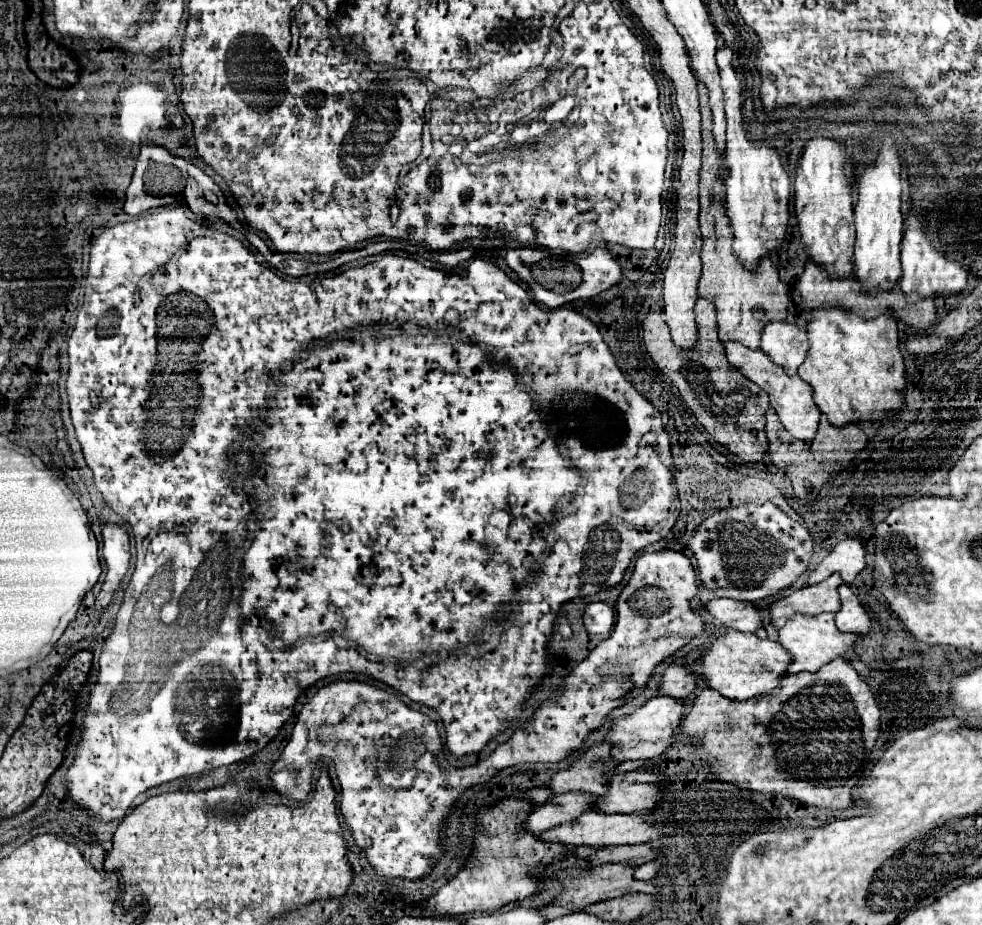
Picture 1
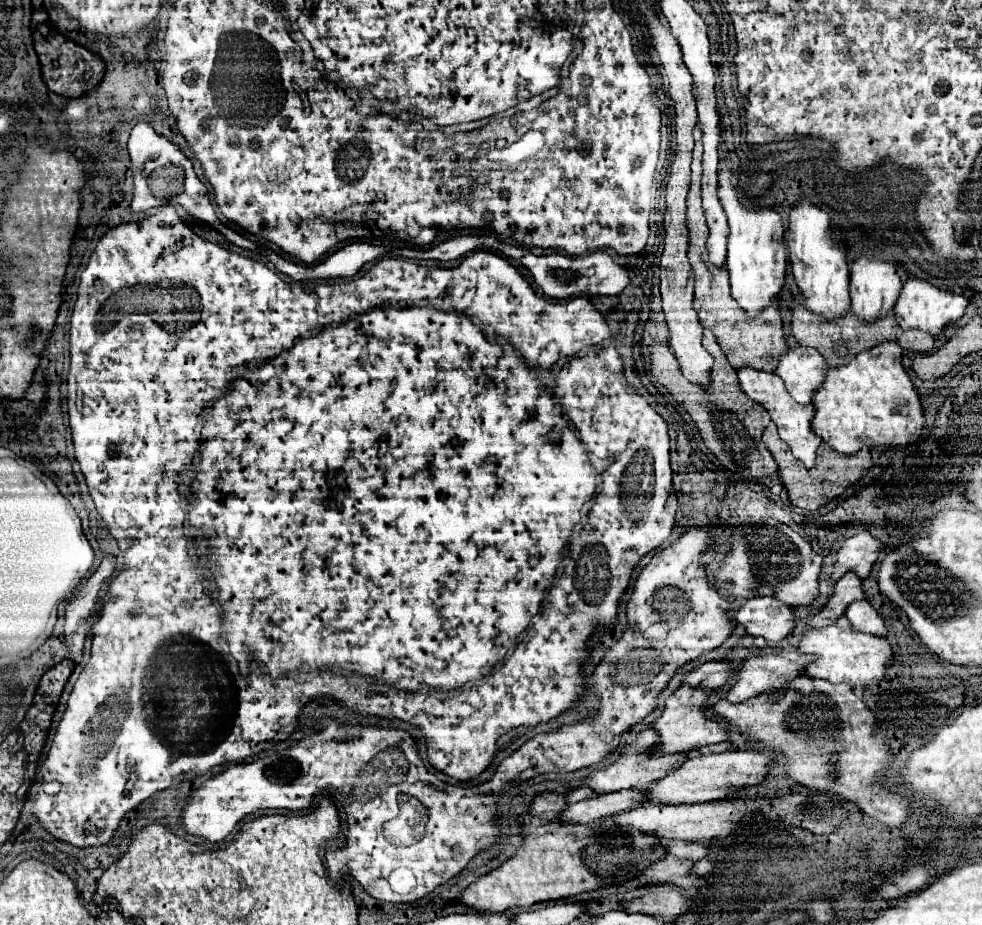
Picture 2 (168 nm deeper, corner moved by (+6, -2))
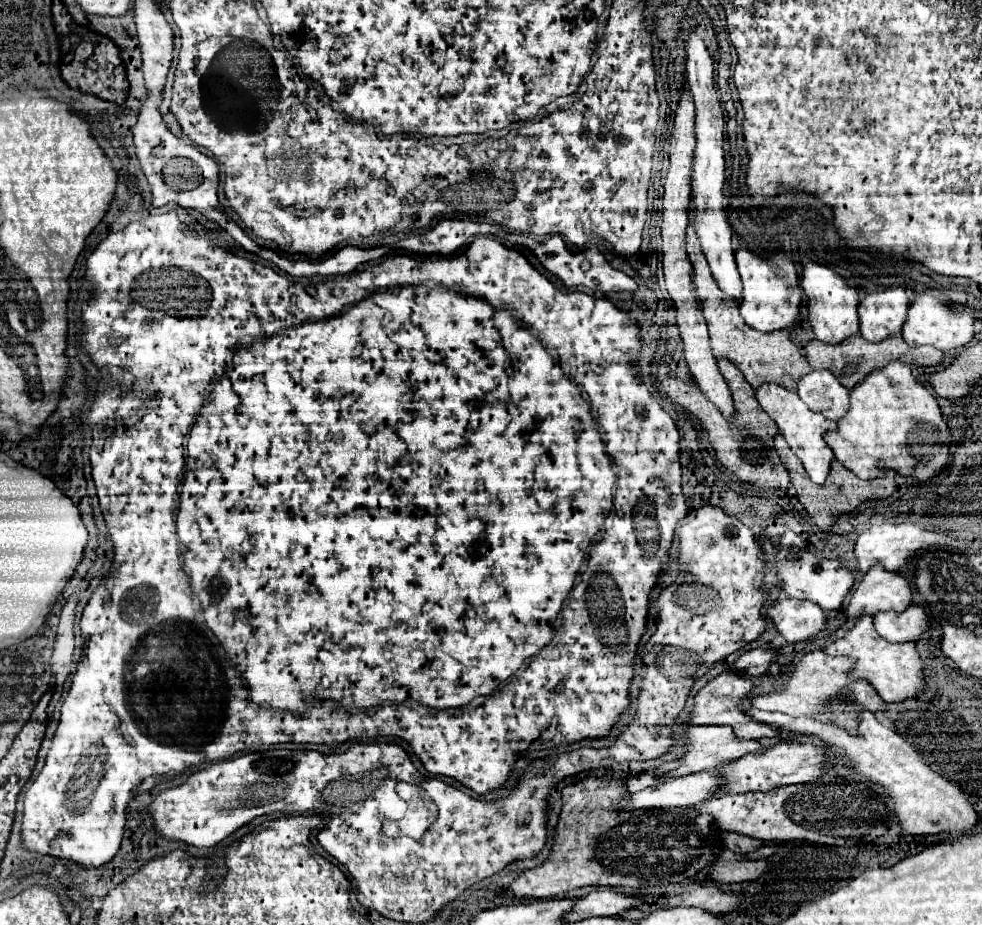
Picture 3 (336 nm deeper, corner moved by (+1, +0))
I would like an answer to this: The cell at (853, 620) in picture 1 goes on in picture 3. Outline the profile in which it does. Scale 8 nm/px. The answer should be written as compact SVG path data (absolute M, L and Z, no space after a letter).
M909 605L903 613L885 611L873 615L875 631L891 643L917 641L919 635L927 629L927 615L921 607Z

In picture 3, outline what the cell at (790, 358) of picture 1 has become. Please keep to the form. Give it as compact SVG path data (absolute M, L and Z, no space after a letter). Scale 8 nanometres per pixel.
M813 369L797 383L797 393L805 405L827 419L837 421L847 411L849 391L827 369Z

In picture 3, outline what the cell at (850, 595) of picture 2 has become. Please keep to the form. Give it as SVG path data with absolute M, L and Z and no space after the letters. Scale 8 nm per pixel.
M875 565L853 589L851 601L843 611L849 619L857 619L879 611L903 611L907 605L911 605L911 589L907 579Z

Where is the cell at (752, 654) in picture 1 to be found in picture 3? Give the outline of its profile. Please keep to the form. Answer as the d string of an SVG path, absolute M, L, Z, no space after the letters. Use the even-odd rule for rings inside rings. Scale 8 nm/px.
M819 649L809 651L803 655L803 659L797 663L797 667L791 669L791 677L785 677L783 689L775 689L771 693L751 697L751 703L757 709L781 711L781 713L787 713L791 717L813 715L813 717L819 717L823 721L835 721L837 725L843 725L845 729L851 729L851 733L855 733L855 721L859 721L859 709L883 711L885 705L883 705L883 699L875 693L875 689L865 685L865 681L855 681L855 683L847 681L845 673L851 667L853 667L853 659L849 659L849 657L831 657ZM841 693L847 693L855 701L855 705L847 707L847 705L841 705L839 701L835 701L835 697L839 697ZM829 699L833 701L833 705L827 707L825 703Z

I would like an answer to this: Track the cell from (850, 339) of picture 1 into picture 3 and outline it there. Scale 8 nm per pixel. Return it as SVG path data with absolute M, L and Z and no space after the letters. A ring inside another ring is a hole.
M891 361L881 369L871 371L861 383L855 385L855 389L849 389L849 409L847 413L837 421L837 431L825 433L825 443L833 449L835 459L839 459L849 471L853 471L861 479L873 479L881 477L885 469L899 471L901 475L909 475L917 481L927 481L935 475L943 465L929 465L929 463L917 463L917 459L911 455L911 445L943 445L949 443L949 427L945 419L941 417L939 405L935 397L913 377L911 367L903 361ZM915 473L927 475L925 479L915 477Z

